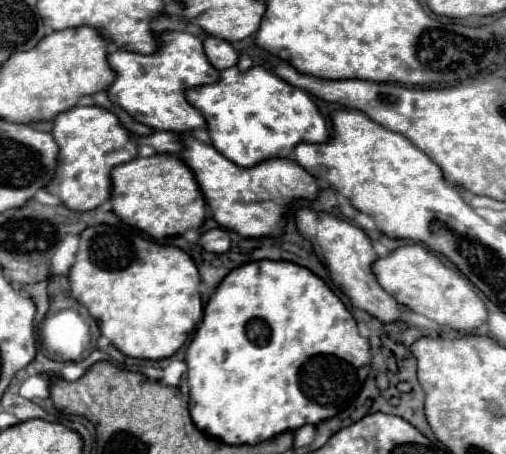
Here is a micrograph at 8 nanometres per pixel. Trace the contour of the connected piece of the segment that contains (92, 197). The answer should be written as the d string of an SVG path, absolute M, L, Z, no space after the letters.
M80 106L80 108L72 108L72 110L58 114L54 118L52 136L60 148L58 164L56 164L50 184L46 184L44 190L58 196L62 200L62 204L74 212L94 210L102 202L106 202L110 198L110 170L136 156L136 142L130 138L130 132L124 126L120 126L120 120L112 112L98 108L98 106Z

